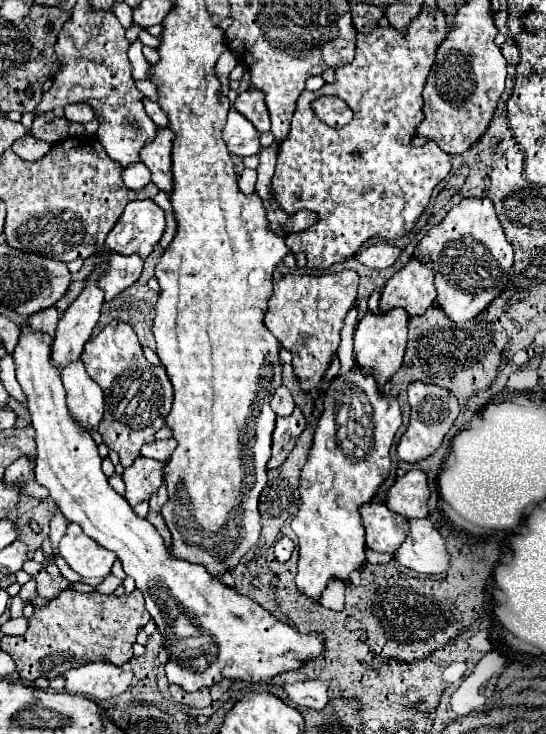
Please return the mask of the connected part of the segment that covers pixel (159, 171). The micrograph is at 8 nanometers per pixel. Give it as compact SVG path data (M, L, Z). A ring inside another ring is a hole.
M160 127L154 141L146 143L140 151L142 163L152 171L152 183L166 193L172 191L172 171L170 171L172 141L174 141L172 131L168 127Z

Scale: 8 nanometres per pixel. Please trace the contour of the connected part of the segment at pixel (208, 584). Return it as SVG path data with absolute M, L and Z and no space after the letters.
M24 323L20 327L20 337L12 353L16 363L16 377L26 395L32 427L36 429L36 447L38 447L36 469L34 469L36 481L50 491L50 497L56 501L56 505L60 507L60 511L68 521L78 523L82 531L90 535L98 545L118 555L124 573L132 577L136 581L136 589L144 593L146 609L156 621L158 629L176 629L176 633L172 631L164 633L164 647L168 651L168 663L166 663L168 681L180 685L188 693L198 691L200 687L210 687L212 683L218 683L224 677L232 681L244 679L256 683L262 679L270 679L278 673L296 669L304 661L318 657L322 653L322 635L300 635L294 627L278 621L270 611L266 611L254 599L240 595L232 587L224 585L218 577L214 579L214 575L208 573L206 567L174 557L168 545L164 543L164 539L160 537L160 533L156 531L156 527L150 521L140 519L132 511L128 501L108 485L108 477L102 471L102 457L98 453L96 441L70 415L60 371L52 365L52 343L54 343L52 335L32 329L28 323Z

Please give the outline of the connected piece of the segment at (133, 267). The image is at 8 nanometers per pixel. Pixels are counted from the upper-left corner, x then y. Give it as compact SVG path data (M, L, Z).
M110 253L110 269L108 273L98 281L98 287L104 289L106 301L110 301L114 295L130 287L134 281L138 281L142 273L144 261L138 255L116 255Z

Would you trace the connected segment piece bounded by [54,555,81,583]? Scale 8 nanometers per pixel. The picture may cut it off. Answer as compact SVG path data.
M54 556L55 564L58 566L61 575L68 579L71 583L80 582L81 577L73 571L66 561L60 556Z

